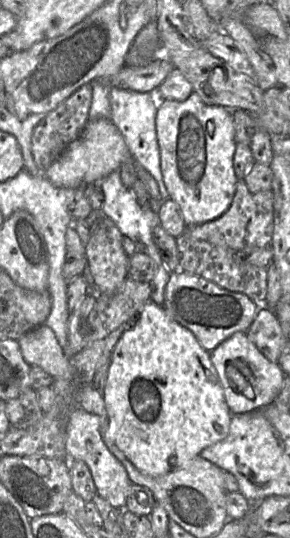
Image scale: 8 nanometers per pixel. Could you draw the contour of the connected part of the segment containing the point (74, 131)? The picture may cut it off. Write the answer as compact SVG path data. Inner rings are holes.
M91 83L82 85L35 126L31 137L31 153L41 172L58 159L67 146L75 141L84 130L89 121L92 91L93 86Z

